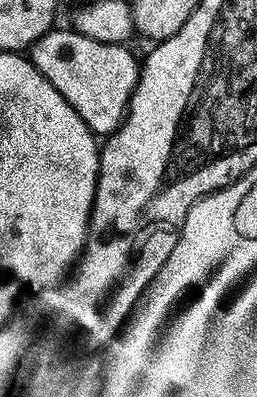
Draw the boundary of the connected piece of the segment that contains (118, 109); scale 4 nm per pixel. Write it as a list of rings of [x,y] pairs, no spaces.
[[[52,27],[29,49],[29,59],[41,75],[77,110],[92,132],[110,134],[119,127],[131,92],[139,82],[137,56],[123,44],[89,38],[70,27]]]

